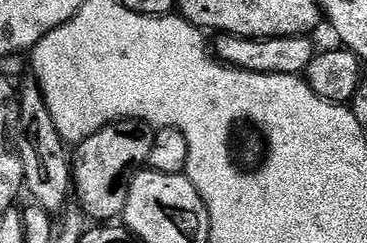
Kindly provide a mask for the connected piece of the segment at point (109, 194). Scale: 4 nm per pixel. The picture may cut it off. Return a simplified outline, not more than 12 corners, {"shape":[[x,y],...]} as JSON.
{"shape":[[133,119],[73,151],[73,195],[115,221],[147,167],[155,131]]}

